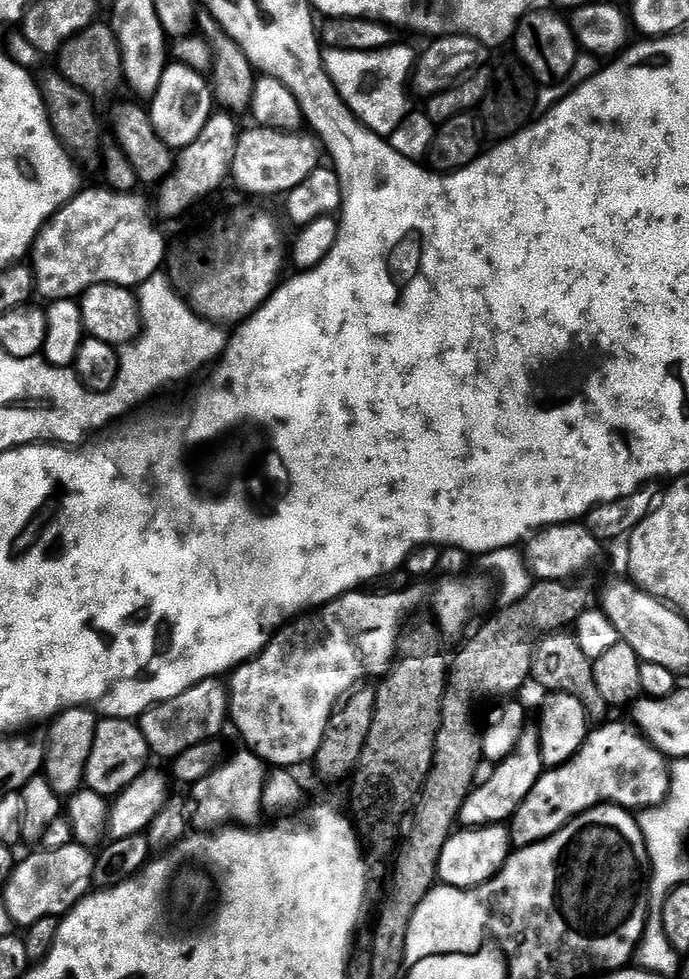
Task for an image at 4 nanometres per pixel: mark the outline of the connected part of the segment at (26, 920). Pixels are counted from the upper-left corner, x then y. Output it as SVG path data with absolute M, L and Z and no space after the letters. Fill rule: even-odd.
M73 842L61 848L39 850L17 863L12 875L3 885L3 905L8 909L9 917L20 924L35 926L39 920L55 917L56 908L61 910L77 904L84 899L93 887L92 875L98 871L98 856L90 849L83 848L80 842Z

